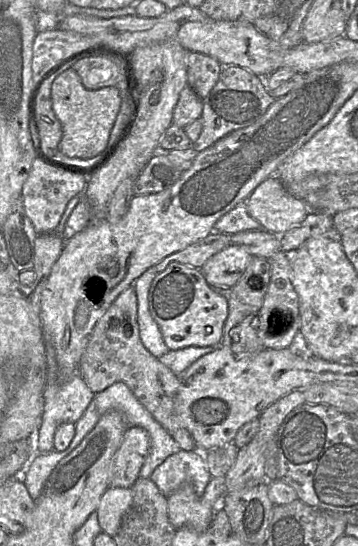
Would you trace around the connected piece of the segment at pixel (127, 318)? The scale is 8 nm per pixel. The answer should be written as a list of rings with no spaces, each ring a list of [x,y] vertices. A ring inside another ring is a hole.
[[[132,285],[119,294],[97,321],[81,356],[77,373],[93,393],[101,392],[116,382],[124,382],[181,449],[196,450],[197,445],[192,434],[175,413],[179,378],[143,345],[139,335],[137,306],[136,290]]]

